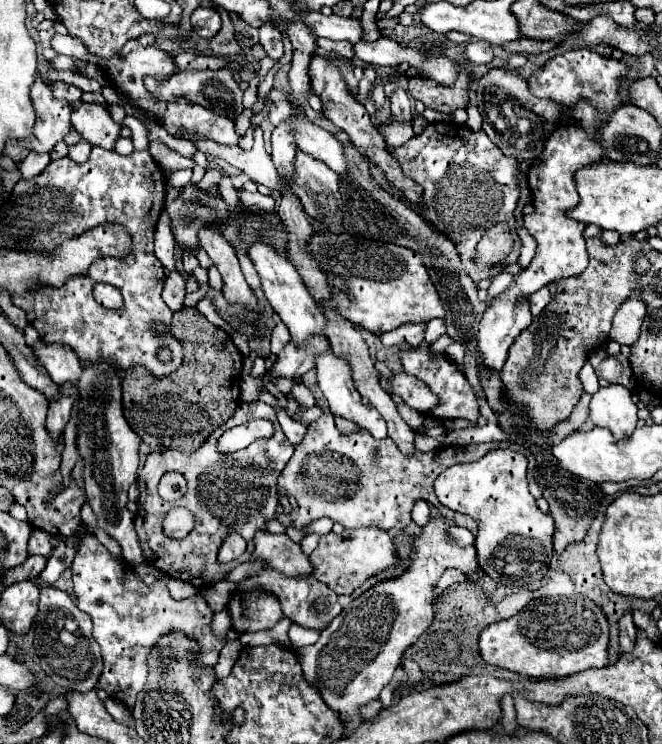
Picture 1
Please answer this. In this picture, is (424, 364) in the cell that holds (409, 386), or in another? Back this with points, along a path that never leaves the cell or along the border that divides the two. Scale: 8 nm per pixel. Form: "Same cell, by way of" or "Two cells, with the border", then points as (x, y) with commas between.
Two cells, with the border (404, 372), (423, 380), (440, 399), (440, 405), (432, 408), (429, 415)

